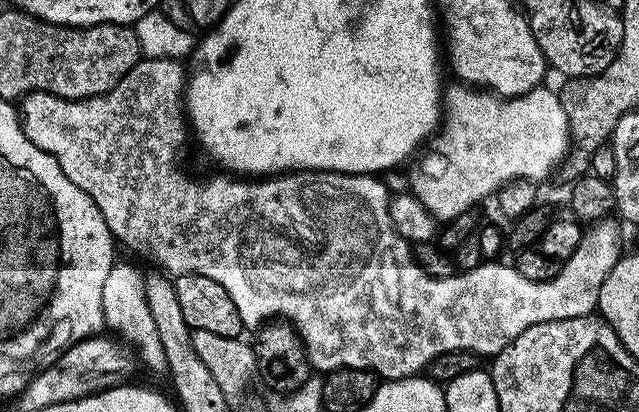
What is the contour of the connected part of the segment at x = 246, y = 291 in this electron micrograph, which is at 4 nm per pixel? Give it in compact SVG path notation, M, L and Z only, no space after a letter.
M146 57L138 61L135 67L131 67L131 71L127 71L127 75L122 81L118 83L111 91L101 93L97 97L83 97L79 101L70 101L68 97L56 97L50 93L29 93L26 97L20 98L19 101L19 116L21 118L21 126L23 131L27 135L27 139L31 139L31 143L35 143L35 147L39 147L43 152L51 154L57 161L58 167L61 168L61 173L67 175L67 179L71 179L71 183L75 183L77 189L82 189L88 197L93 200L93 203L99 207L101 212L101 220L107 223L107 227L111 230L114 238L118 242L126 241L129 245L138 245L145 253L150 253L151 256L157 257L157 261L166 269L164 271L170 278L176 279L187 275L188 273L198 273L199 275L207 275L207 279L215 279L215 283L219 283L219 287L223 287L223 291L227 291L227 295L231 295L231 303L235 303L235 307L239 311L239 319L241 320L242 326L246 330L253 331L258 328L259 323L264 323L270 319L284 319L289 322L297 331L301 343L304 345L304 352L308 361L308 364L312 366L314 370L320 371L322 374L328 375L333 372L334 369L367 369L370 373L376 373L378 378L387 381L402 381L404 377L415 377L418 376L428 366L430 361L433 361L437 356L441 356L444 353L455 352L457 350L465 350L469 353L476 353L478 355L495 355L499 351L503 351L503 347L507 347L507 343L511 343L518 337L523 331L527 331L527 327L532 325L538 325L544 321L558 321L559 319L571 319L572 317L588 317L590 314L597 309L597 300L599 299L599 291L603 287L603 283L607 279L607 275L615 267L615 263L620 261L623 256L623 250L621 250L621 233L617 230L618 222L613 219L606 219L590 224L588 228L581 234L581 242L575 247L573 254L569 256L565 261L560 262L557 274L554 277L549 278L548 281L532 281L527 279L516 269L512 264L500 265L502 262L497 259L489 259L484 263L477 265L475 268L468 270L467 275L459 275L463 277L456 277L456 275L450 275L448 277L433 277L424 270L423 266L415 260L414 250L411 248L410 242L404 241L399 235L399 231L395 231L393 226L393 220L389 214L389 202L391 200L391 192L387 186L381 182L382 178L377 175L370 175L368 173L328 173L322 169L310 169L308 171L286 171L278 173L273 176L265 175L260 179L234 179L229 175L221 175L225 177L213 177L209 182L204 185L201 181L193 181L193 177L189 173L185 173L185 169L181 166L181 156L185 153L185 144L191 141L191 130L189 122L187 120L187 114L185 111L184 95L185 95L185 79L187 73L183 68L181 61L172 61L164 57L163 59L151 59Z

